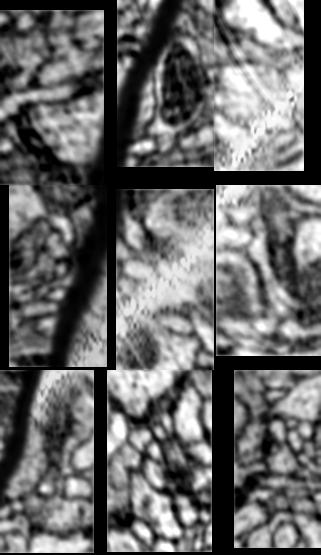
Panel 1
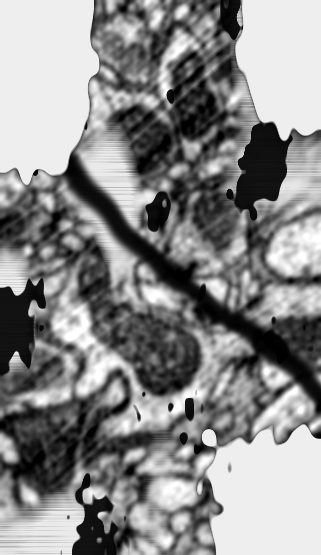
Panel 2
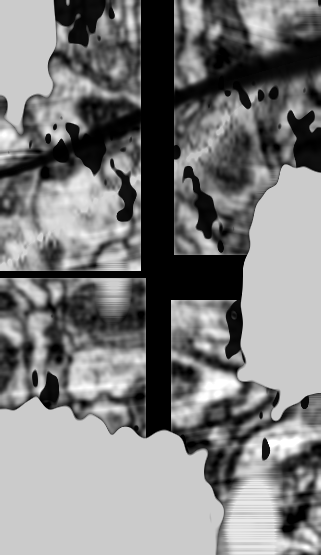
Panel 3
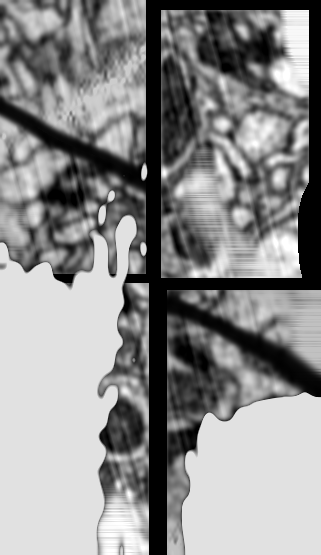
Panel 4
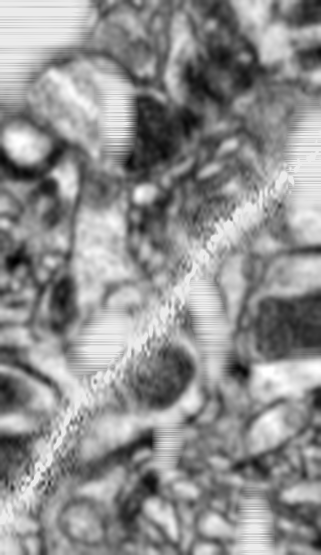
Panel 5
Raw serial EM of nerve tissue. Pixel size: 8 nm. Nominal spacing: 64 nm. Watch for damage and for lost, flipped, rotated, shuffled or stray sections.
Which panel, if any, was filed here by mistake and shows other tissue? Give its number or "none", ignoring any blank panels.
none

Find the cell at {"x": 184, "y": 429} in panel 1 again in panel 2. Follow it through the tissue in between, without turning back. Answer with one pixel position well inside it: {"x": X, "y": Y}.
{"x": 223, "y": 422}

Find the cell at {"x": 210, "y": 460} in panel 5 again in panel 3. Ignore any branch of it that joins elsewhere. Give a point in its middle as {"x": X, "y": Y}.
{"x": 110, "y": 417}

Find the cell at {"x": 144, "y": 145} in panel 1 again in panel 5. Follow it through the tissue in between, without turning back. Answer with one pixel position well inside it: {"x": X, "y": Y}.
{"x": 186, "y": 166}

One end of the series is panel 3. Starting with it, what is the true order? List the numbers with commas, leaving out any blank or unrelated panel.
3, 5, 2, 4, 1

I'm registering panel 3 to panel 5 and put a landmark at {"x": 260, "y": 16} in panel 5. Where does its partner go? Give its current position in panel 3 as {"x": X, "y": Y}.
{"x": 272, "y": 29}

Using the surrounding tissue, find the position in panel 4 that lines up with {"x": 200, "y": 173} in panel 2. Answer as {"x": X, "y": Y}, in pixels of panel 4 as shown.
{"x": 172, "y": 194}

